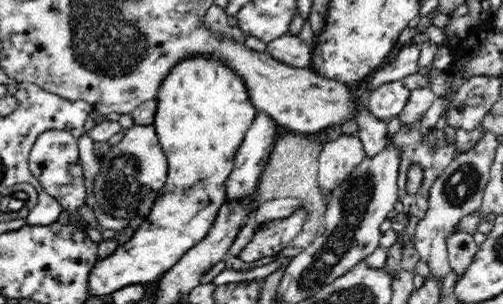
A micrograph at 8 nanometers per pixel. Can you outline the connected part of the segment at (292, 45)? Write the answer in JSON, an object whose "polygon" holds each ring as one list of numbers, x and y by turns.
{"polygon":[[292,33,284,34,266,44,266,50,275,60,289,66,311,67,312,52,307,44]]}

